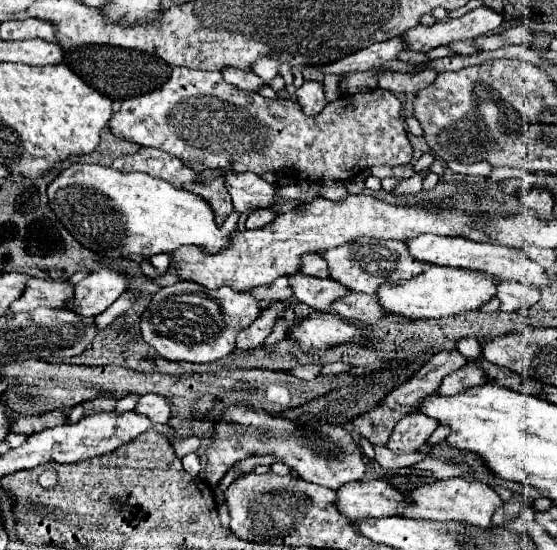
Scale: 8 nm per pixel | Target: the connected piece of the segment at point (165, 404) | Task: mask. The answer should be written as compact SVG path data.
M144 394L140 398L136 410L150 416L150 420L156 424L166 424L172 418L170 400L166 396L158 396L158 394Z

